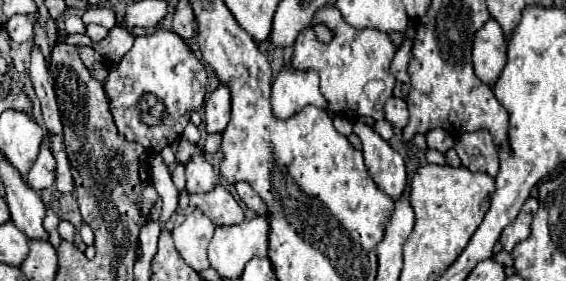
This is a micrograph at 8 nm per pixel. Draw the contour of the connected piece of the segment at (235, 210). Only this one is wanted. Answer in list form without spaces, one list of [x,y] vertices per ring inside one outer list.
[[[216,185],[204,195],[190,195],[190,205],[202,209],[214,225],[238,225],[244,221],[242,207],[222,185]]]

